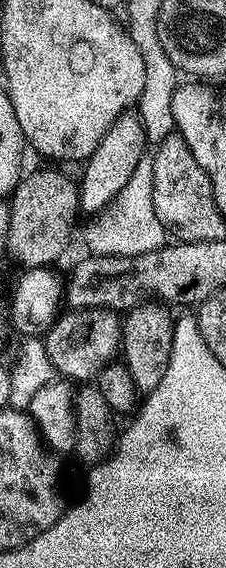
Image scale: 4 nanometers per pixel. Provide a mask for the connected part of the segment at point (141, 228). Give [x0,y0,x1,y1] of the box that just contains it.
[84,157,166,255]

